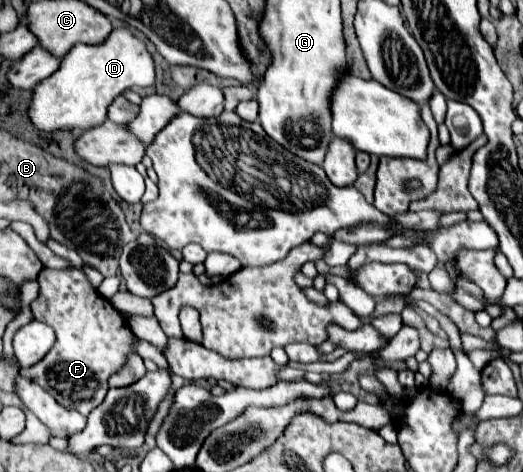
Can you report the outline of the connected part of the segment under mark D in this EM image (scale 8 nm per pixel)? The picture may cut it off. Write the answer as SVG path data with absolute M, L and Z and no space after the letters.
M119 27L99 45L77 43L61 59L61 67L35 87L29 117L39 131L91 129L107 119L107 107L119 93L131 87L149 87L153 83L155 63L147 45L137 39L131 29Z

